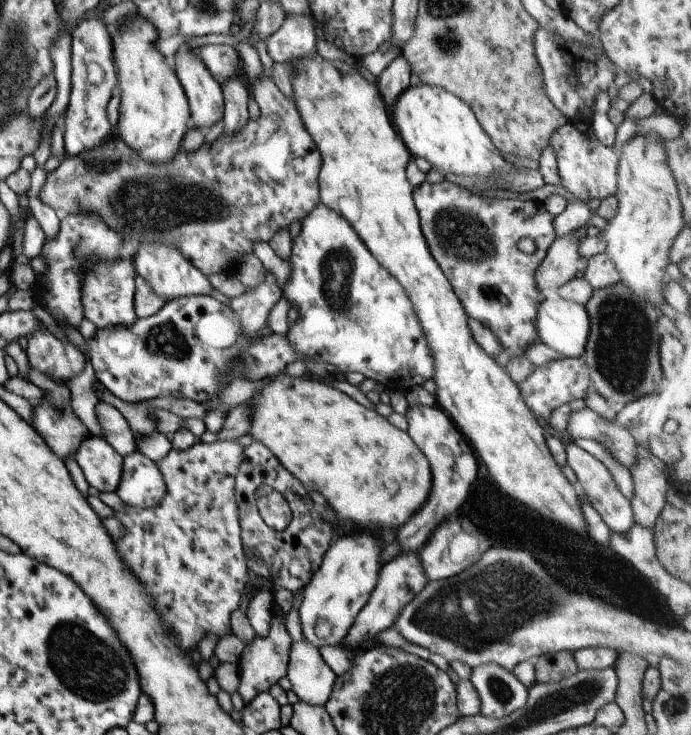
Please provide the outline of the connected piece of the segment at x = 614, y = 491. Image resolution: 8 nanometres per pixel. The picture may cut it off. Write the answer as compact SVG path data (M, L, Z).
M573 441L565 445L567 464L576 474L579 493L584 494L590 500L592 507L598 511L604 523L608 525L610 532L616 535L626 535L635 524L630 500L621 494L604 464L576 446Z

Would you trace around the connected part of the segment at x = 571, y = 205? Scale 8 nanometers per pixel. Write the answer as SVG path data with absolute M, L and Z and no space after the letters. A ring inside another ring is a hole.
M574 198L567 201L564 214L555 219L553 224L557 237L564 237L583 227L597 227L600 231L606 228L608 221L598 214L592 214L584 201Z

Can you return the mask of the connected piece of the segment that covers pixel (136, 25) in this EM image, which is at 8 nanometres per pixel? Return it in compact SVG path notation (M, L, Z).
M136 18L128 22L123 28L111 28L113 39L113 54L118 64L118 80L120 80L120 118L116 126L115 136L121 139L143 162L152 165L162 165L172 161L181 148L181 143L188 130L192 128L189 105L186 94L172 68L166 64L161 54L154 48L154 43L160 38L154 26Z

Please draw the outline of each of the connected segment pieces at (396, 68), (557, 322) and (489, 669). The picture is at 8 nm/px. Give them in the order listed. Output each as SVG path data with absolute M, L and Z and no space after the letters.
M401 55L379 75L376 86L387 110L410 87L410 78L408 62Z
M558 295L544 299L537 309L535 330L539 342L554 349L567 358L579 358L585 355L585 347L589 338L591 319L584 305L572 300L564 300Z
M489 664L474 667L469 682L476 688L481 701L481 715L487 718L500 719L513 714L526 706L529 689L513 673L500 669L500 666Z

